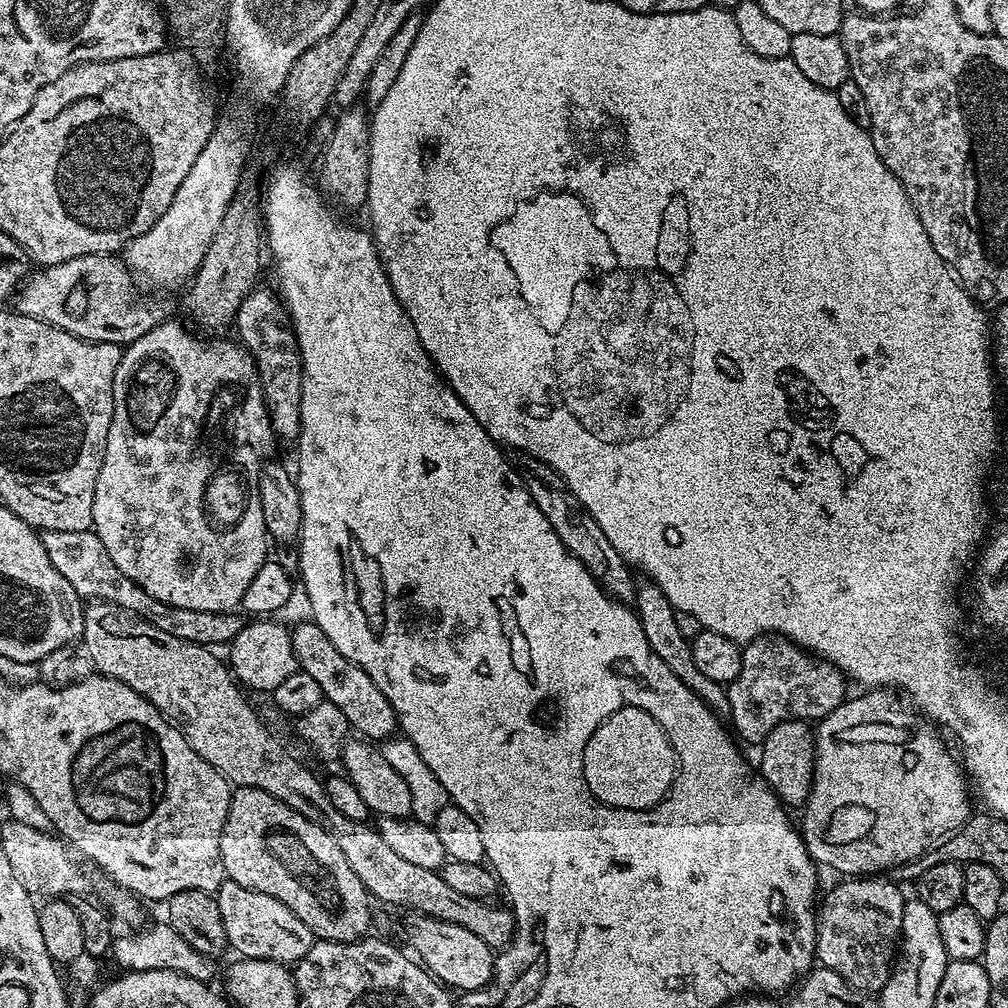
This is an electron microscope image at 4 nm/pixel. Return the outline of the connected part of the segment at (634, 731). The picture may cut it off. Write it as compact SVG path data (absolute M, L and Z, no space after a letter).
M625 704L614 714L610 714L610 718L603 720L598 730L594 730L594 734L590 734L586 750L582 754L582 770L586 786L596 800L601 800L611 808L646 810L659 804L668 795L676 780L678 765L676 751L672 748L668 735L662 730L660 723L650 714L646 714L646 710Z

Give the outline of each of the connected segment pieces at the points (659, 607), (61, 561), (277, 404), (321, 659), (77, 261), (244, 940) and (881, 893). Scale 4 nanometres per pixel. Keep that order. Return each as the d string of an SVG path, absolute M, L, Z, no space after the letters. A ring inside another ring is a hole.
M644 582L637 587L634 610L640 617L640 625L646 634L646 642L650 642L650 650L654 650L654 654L658 654L658 658L662 658L662 662L666 662L666 666L670 666L672 673L678 678L682 678L682 682L686 682L686 686L690 686L690 690L694 690L694 694L698 694L698 698L702 698L702 702L706 702L710 711L721 718L730 717L730 698L727 687L714 682L714 678L706 678L706 674L702 674L702 670L698 670L692 653L692 642L682 638L676 621L677 611L666 598L666 594L662 594L662 590L657 584Z
M50 530L40 532L40 541L42 546L46 546L50 562L54 562L54 570L58 570L58 574L62 574L62 578L66 578L66 582L70 582L70 586L74 586L76 593L85 601L104 600L137 614L148 614L154 608L148 595L137 584L130 582L118 566L114 566L110 554L106 554L106 546L102 546L102 538L98 538L95 530Z
M256 286L237 310L234 321L235 335L239 343L248 349L254 358L260 375L264 400L268 404L268 417L272 420L272 431L281 441L299 441L300 395L302 394L302 366L300 347L292 319L284 309L284 302L271 287ZM269 288L269 289L268 289ZM240 335L240 336L239 336Z
M305 622L297 628L293 627L291 633L299 671L310 674L310 678L318 682L324 699L342 710L353 733L359 734L369 742L383 742L397 735L398 725L394 706L386 702L386 694L382 694L382 690L374 686L366 670L350 662L346 654L341 654L334 646L334 642L330 642L330 638L326 638L326 634L322 634L322 630L316 624Z
M117 255L79 256L36 271L17 287L15 311L53 324L83 340L127 346L171 317L168 316L172 312L170 301L143 300L136 296L134 277Z
M225 879L220 883L220 889L214 894L218 902L218 911L222 913L222 926L226 926L228 947L234 953L249 960L269 960L285 966L295 965L296 961L310 950L314 942L312 931L285 904L278 902L278 898L270 898L270 894L258 894L258 890L246 890L246 886L238 886L238 882Z
M844 878L841 881L825 896L823 893L818 904L816 960L819 967L834 970L850 987L876 994L886 986L892 972L906 896L888 878Z

